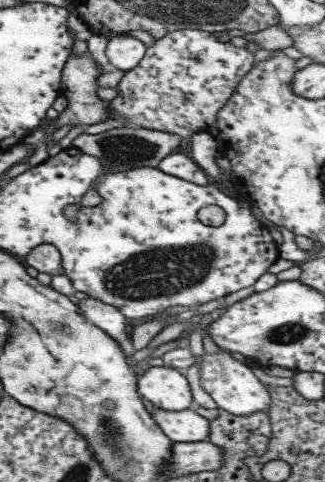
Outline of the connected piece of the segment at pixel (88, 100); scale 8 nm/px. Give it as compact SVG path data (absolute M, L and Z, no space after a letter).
M86 51L86 54L72 55L68 58L68 63L64 64L62 68L62 75L60 77L60 88L62 88L62 95L68 99L68 106L64 108L64 111L59 112L58 118L53 121L48 121L46 127L49 124L54 127L64 127L64 125L84 125L93 126L96 123L104 123L108 119L108 113L112 113L110 109L110 102L102 101L98 97L98 78L102 75L102 70L98 68L94 56Z

